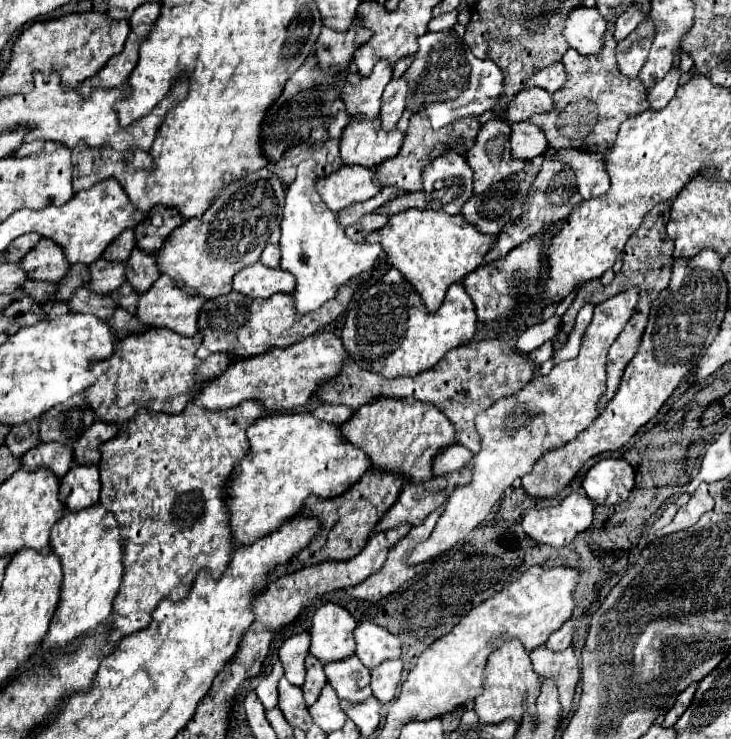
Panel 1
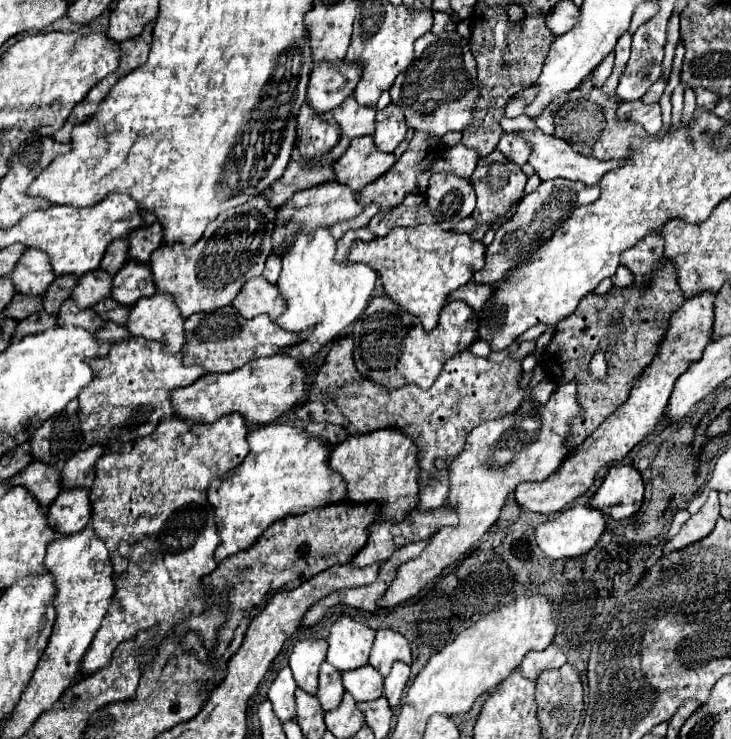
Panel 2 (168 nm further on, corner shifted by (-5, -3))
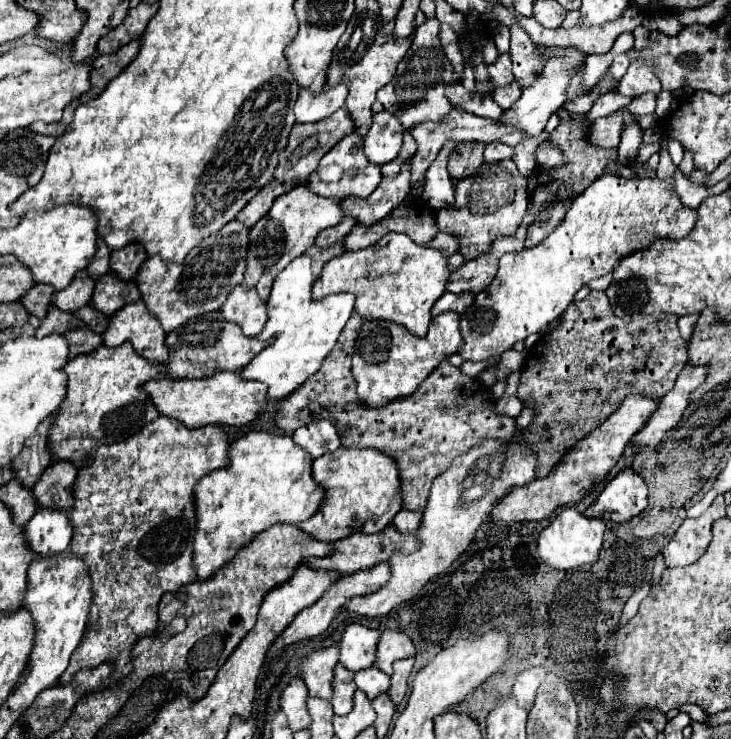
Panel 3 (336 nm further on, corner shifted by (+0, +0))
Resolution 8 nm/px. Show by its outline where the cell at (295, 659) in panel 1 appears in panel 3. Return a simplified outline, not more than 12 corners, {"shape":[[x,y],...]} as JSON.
{"shape":[[338,647],[314,651],[300,663],[310,697],[332,697]]}

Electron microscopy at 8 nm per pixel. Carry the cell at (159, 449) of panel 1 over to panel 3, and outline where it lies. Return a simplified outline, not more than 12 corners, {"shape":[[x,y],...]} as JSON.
{"shape":[[160,415],[92,451],[70,551],[94,603],[58,683],[132,671],[158,603],[196,581],[194,485],[220,425]]}

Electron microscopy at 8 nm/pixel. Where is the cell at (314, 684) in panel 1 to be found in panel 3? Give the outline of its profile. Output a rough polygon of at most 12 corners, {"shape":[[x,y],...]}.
{"shape":[[336,665],[332,707],[346,715],[354,701],[354,673]]}

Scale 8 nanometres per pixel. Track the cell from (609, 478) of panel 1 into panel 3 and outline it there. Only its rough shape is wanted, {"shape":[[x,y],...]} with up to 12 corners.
{"shape":[[632,469],[608,481],[584,515],[622,523],[640,515],[648,489]]}

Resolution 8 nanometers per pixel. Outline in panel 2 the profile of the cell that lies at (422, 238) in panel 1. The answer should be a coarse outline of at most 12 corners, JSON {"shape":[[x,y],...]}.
{"shape":[[439,224],[357,240],[383,292],[433,330],[485,246]]}

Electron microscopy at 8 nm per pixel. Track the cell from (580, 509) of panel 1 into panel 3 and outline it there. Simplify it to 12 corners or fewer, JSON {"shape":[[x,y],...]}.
{"shape":[[562,509],[540,533],[554,569],[596,563],[604,521]]}

